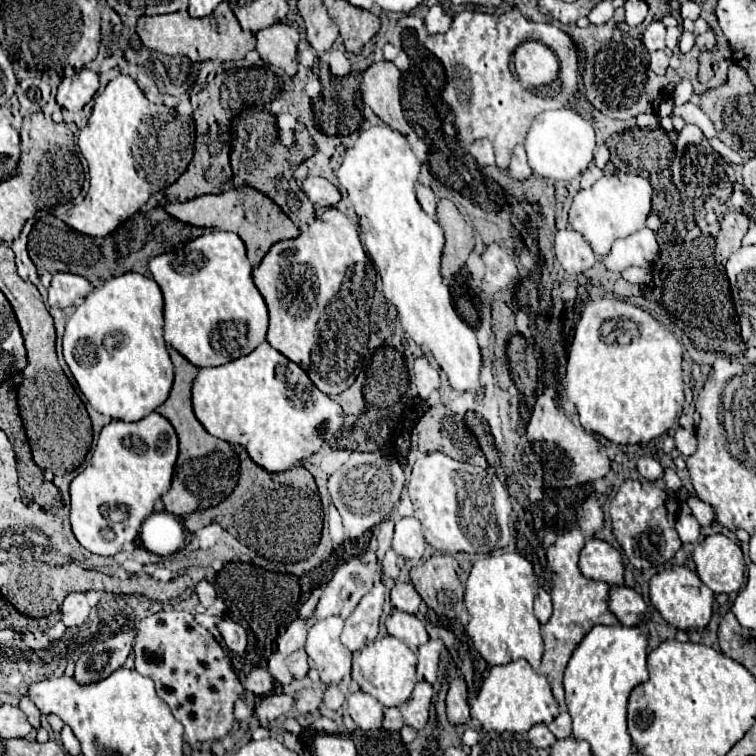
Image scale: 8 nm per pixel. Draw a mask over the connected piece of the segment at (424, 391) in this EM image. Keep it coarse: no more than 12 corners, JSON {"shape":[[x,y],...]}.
{"shape":[[425,355],[415,359],[412,382],[427,399],[439,389],[439,371]]}

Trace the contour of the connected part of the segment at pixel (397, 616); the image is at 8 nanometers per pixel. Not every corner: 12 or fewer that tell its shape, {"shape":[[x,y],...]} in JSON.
{"shape":[[393,609],[387,633],[413,651],[429,641],[415,615]]}

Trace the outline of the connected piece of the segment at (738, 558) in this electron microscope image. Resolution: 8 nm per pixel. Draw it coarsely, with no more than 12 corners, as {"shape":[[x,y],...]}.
{"shape":[[725,535],[693,551],[697,575],[715,593],[735,593],[745,559]]}

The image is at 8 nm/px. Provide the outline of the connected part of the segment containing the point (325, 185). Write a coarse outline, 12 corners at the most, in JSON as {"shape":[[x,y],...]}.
{"shape":[[309,175],[301,188],[311,203],[333,207],[339,189],[323,177]]}

